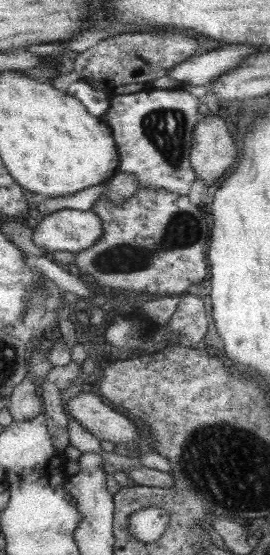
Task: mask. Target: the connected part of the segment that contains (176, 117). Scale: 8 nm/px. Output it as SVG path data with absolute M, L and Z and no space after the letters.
M180 86L173 89L156 89L155 91L140 91L128 95L110 96L110 106L101 119L110 128L118 153L117 172L134 175L140 188L162 187L166 191L172 191L176 195L188 195L192 182L196 180L196 174L190 166L189 151L192 143L192 132L196 122L200 119L198 104L202 101L198 97L183 91Z

